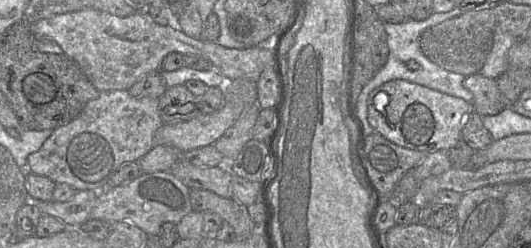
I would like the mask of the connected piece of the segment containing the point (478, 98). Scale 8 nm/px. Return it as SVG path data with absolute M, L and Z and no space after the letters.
M477 73L466 77L464 86L473 94L472 110L481 116L499 114L507 107L496 79Z

